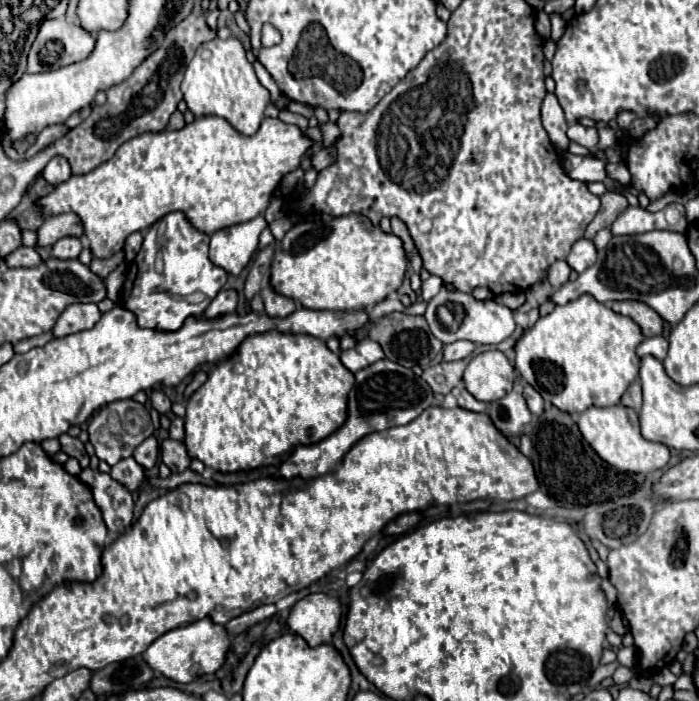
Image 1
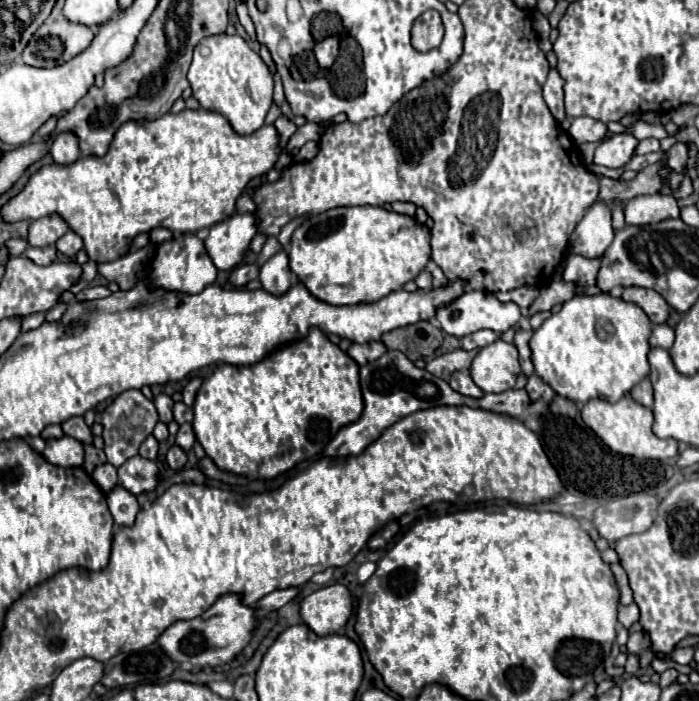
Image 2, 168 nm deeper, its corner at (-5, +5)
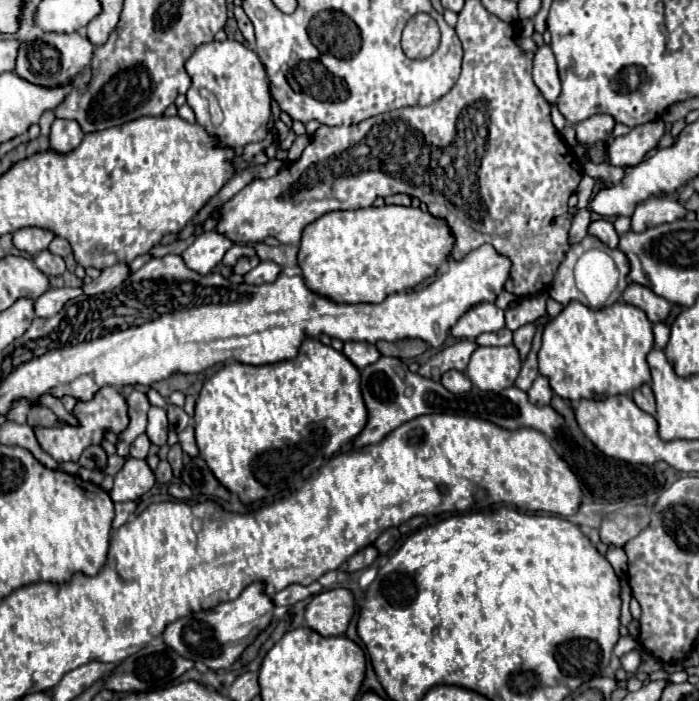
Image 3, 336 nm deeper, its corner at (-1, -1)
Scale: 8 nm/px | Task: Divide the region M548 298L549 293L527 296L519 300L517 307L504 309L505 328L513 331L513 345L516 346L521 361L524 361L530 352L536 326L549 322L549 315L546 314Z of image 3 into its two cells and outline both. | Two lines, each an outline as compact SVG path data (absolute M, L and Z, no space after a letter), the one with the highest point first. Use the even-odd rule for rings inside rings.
M539 293L521 298L519 305L515 308L505 308L505 328L516 331L518 328L539 319L540 316L544 316L548 298L549 293Z
M544 314L544 316L540 316L540 318L534 320L534 322L526 324L525 326L518 328L518 330L513 331L513 345L516 346L516 349L521 357L521 361L524 361L528 352L530 352L533 336L537 328L536 326L538 326L538 324L545 325L549 322L549 319L549 315Z

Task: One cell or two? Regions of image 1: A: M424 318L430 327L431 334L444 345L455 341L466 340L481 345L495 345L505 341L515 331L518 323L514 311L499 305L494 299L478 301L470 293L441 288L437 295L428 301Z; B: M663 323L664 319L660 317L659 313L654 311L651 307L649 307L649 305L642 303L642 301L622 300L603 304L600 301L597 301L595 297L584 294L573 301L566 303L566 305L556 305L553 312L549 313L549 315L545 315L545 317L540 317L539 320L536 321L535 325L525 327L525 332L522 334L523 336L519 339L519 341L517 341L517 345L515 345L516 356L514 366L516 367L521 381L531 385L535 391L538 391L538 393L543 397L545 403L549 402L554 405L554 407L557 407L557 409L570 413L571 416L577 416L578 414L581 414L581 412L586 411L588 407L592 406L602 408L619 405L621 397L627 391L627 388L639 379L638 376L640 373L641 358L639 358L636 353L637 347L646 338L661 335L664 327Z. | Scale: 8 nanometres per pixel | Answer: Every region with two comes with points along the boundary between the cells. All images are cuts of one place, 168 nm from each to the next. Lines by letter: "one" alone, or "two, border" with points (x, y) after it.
A: one
B: two, border (607, 305), (616, 312), (629, 317), (646, 337)

